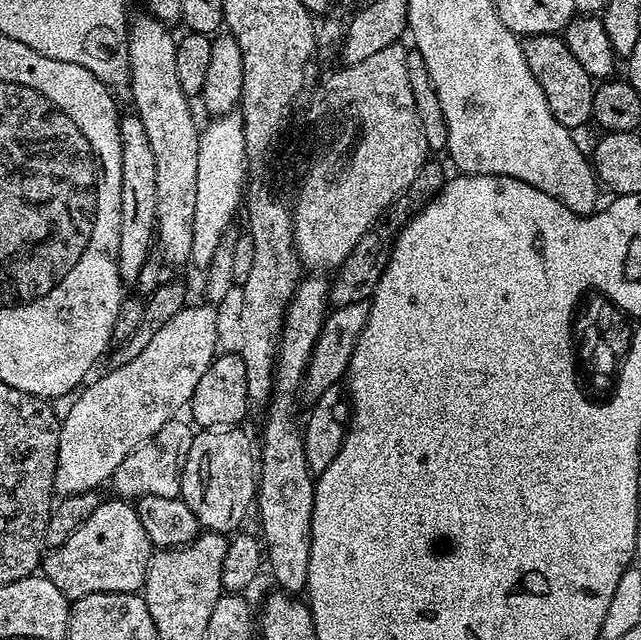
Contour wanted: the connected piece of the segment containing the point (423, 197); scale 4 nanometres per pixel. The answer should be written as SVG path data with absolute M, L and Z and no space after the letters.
M424 163L422 170L414 174L414 182L406 186L404 195L397 196L396 201L372 223L370 230L366 230L366 234L358 238L358 246L354 246L354 250L350 250L347 258L340 263L339 268L335 269L333 276L336 277L331 277L328 286L328 299L332 308L351 306L352 303L363 300L371 301L374 290L390 262L390 254L400 237L400 231L412 221L416 213L421 212L444 189L446 183L444 168L440 164L432 163Z

